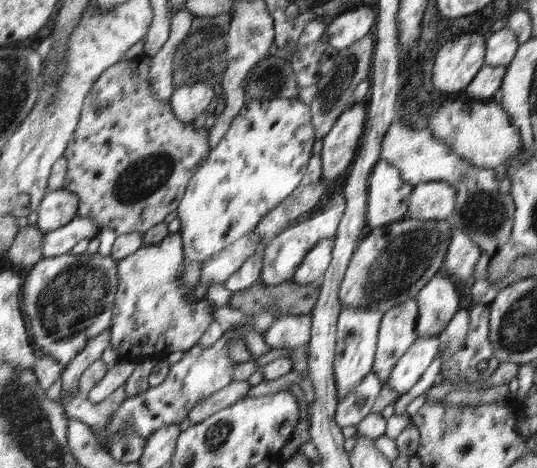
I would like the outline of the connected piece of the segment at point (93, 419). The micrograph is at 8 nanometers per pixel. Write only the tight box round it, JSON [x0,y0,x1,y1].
[64,385,126,438]

